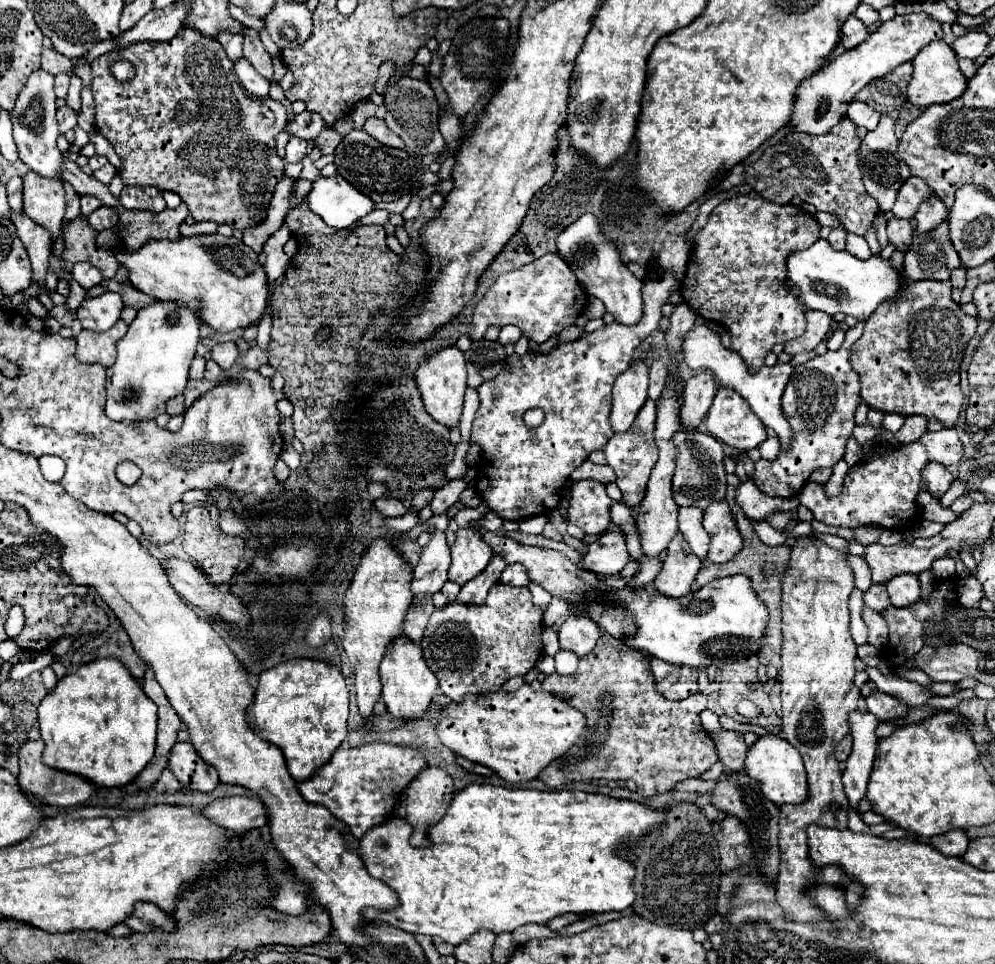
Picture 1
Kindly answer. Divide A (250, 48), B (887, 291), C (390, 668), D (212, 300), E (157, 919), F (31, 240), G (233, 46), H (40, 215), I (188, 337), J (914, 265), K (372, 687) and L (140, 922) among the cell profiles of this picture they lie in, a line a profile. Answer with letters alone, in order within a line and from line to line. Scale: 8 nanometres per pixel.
A
B
C
D
E L
F
G
H
I
J
K

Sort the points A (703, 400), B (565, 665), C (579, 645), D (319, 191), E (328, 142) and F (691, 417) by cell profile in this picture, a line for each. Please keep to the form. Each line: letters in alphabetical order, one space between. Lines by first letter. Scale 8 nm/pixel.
A F
B
C
D
E

